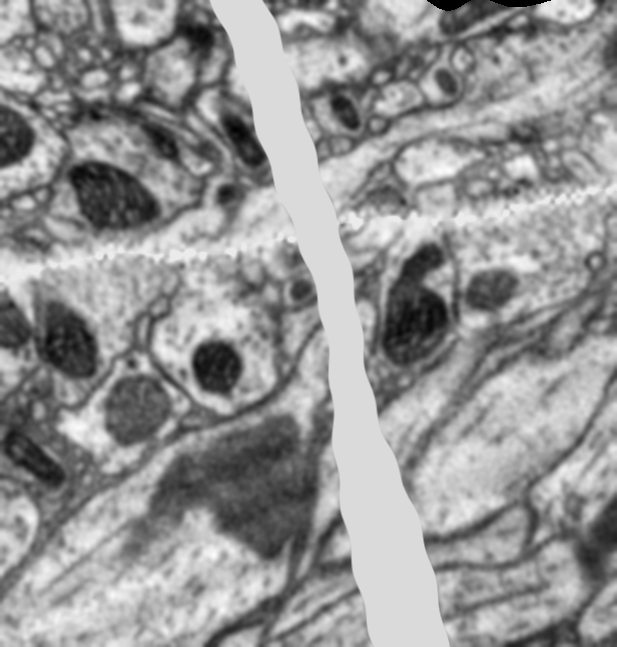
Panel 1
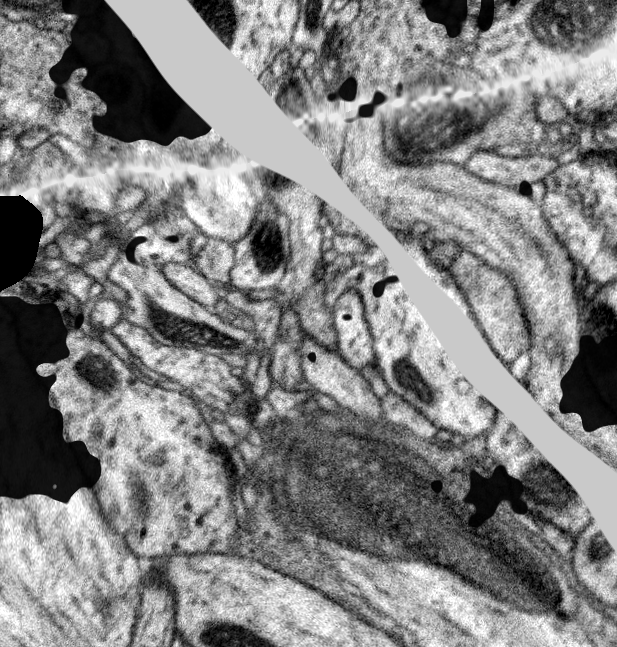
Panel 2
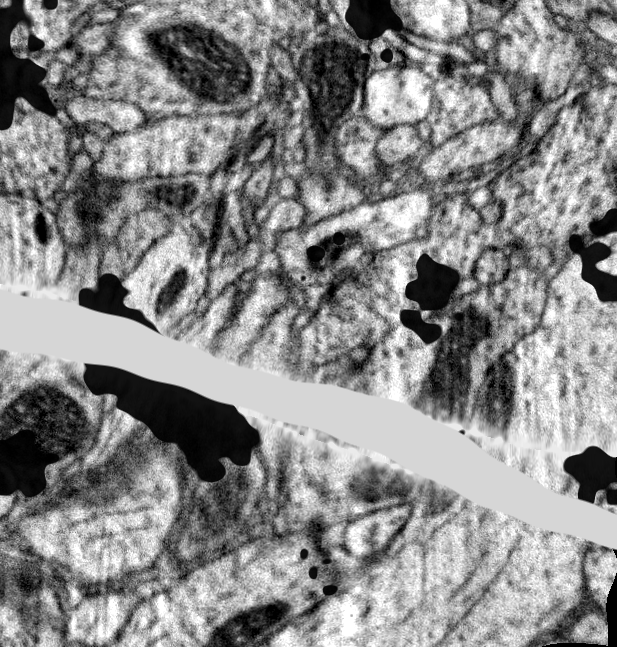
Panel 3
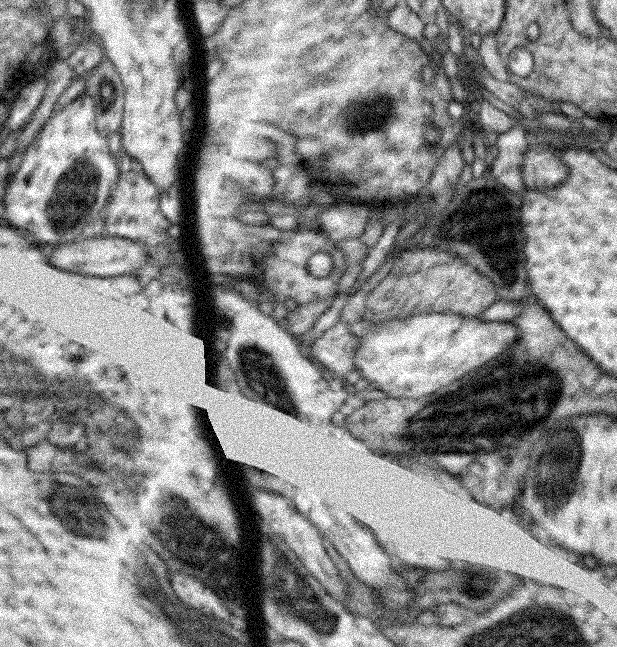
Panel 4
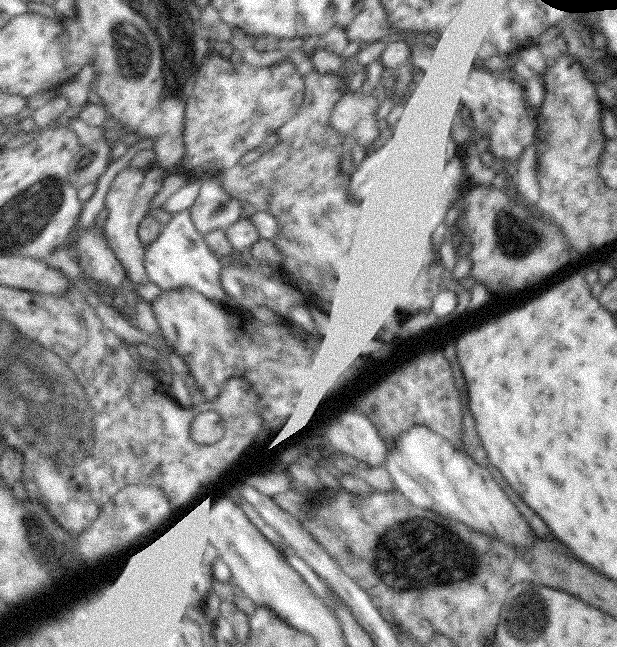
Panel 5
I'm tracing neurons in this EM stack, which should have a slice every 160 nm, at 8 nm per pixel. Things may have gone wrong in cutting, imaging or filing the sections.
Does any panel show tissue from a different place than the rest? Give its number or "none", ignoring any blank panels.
none

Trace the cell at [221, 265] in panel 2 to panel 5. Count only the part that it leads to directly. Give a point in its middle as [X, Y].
[297, 372]

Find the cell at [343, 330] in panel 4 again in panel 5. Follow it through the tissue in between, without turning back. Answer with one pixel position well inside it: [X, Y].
[358, 437]

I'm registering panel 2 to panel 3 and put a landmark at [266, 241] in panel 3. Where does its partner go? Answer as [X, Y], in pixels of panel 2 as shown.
[330, 344]

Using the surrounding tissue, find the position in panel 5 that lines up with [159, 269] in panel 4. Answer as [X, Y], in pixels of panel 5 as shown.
[100, 313]

